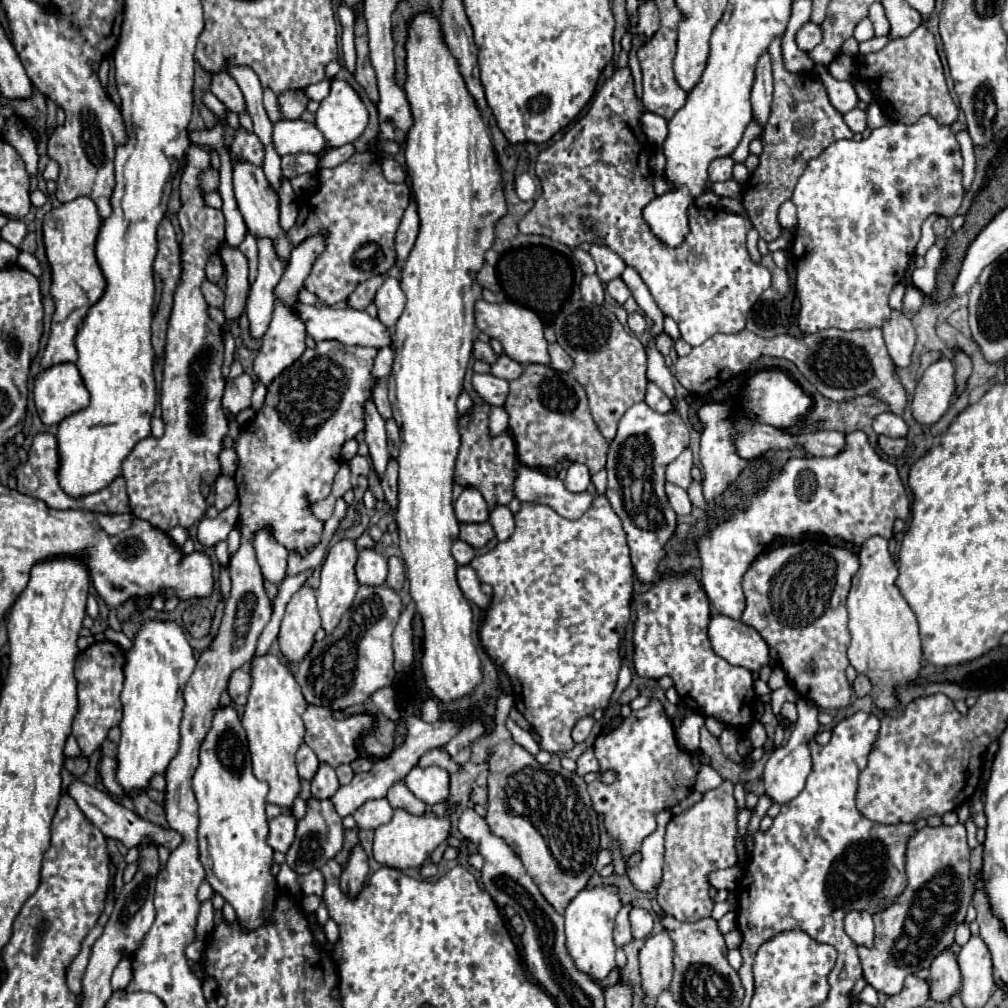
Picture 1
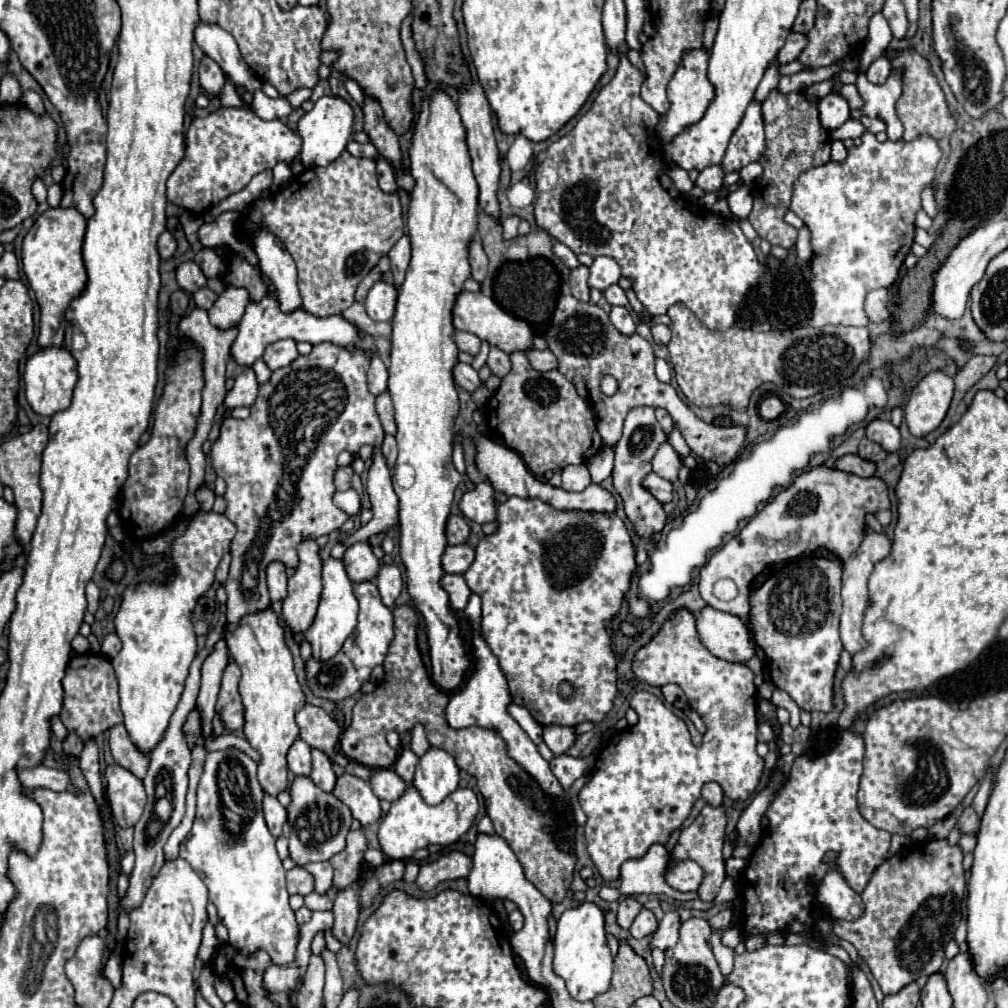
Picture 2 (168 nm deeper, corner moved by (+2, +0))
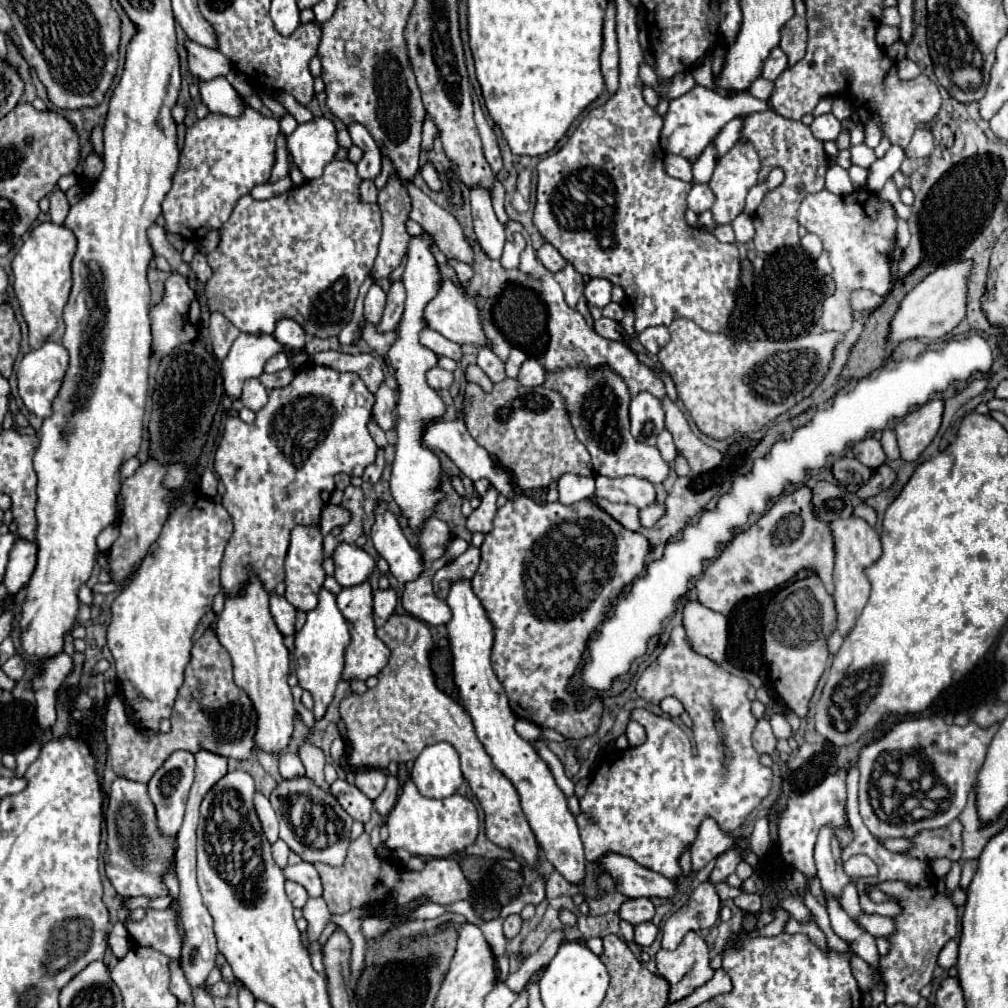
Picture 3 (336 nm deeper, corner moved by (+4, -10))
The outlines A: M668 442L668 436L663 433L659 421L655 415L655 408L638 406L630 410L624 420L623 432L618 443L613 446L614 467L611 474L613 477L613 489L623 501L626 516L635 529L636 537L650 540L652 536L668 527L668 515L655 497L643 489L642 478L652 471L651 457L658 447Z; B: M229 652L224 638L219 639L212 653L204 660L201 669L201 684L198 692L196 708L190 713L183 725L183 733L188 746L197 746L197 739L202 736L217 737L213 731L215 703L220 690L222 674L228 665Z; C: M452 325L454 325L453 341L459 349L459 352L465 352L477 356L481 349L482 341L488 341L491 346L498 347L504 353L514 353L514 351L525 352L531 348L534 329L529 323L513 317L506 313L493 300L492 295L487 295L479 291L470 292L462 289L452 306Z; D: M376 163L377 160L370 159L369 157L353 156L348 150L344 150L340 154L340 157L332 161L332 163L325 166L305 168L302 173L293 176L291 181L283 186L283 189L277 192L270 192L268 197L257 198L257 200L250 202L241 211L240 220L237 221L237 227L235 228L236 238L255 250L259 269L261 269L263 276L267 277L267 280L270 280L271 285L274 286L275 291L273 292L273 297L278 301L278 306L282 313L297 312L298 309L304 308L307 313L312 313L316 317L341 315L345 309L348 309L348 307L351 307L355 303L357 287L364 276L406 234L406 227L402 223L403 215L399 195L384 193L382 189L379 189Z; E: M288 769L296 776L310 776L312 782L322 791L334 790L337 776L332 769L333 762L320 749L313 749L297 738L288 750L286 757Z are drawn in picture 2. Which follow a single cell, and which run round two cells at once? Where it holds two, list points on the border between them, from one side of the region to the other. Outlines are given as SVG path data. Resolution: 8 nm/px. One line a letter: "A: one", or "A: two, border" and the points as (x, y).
A: one
B: two, border (196, 708), (199, 715), (201, 735)
C: two, border (455, 330), (471, 332), (482, 340)
D: two, border (254, 249), (253, 240), (261, 230), (268, 231), (282, 243), (296, 268), (302, 307)
E: two, border (311, 748), (311, 762), (310, 775)

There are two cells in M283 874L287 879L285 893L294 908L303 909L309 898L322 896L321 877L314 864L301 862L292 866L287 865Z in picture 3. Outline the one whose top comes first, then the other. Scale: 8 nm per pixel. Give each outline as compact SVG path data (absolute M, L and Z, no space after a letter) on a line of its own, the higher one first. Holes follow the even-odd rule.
M301 862L296 865L287 865L283 870L285 878L290 881L302 885L309 895L309 898L321 897L323 894L323 886L321 877L318 874L314 864Z
M285 881L285 893L294 908L303 909L309 899L306 889L295 881Z

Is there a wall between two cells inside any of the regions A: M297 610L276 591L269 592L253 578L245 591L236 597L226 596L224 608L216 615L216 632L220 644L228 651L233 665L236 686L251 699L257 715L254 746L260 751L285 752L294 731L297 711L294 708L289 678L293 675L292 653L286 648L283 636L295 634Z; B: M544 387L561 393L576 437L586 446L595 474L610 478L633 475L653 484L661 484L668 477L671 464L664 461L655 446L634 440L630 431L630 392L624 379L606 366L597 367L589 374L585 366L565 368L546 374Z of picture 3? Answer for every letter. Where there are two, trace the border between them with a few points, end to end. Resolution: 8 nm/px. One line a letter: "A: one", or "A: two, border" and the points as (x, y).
A: two, border (269, 592), (268, 605), (271, 617), (282, 636)
B: one

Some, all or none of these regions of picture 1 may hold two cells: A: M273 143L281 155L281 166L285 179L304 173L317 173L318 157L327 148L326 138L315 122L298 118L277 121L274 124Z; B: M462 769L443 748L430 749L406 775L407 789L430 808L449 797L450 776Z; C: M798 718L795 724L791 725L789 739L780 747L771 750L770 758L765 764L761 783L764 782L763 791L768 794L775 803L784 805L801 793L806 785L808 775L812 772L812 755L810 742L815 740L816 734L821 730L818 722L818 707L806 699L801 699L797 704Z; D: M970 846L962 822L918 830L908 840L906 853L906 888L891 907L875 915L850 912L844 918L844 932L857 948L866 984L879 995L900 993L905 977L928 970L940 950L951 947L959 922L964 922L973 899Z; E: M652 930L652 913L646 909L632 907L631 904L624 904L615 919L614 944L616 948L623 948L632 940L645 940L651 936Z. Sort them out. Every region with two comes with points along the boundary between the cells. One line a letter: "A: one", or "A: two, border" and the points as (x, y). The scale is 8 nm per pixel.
A: two, border (281, 156), (288, 153), (310, 153), (317, 157)
B: two, border (417, 766), (439, 766), (449, 776)
C: one
D: two, border (873, 915), (874, 944), (869, 948), (863, 945), (856, 947)
E: two, border (632, 907), (628, 911), (627, 917), (633, 939)

